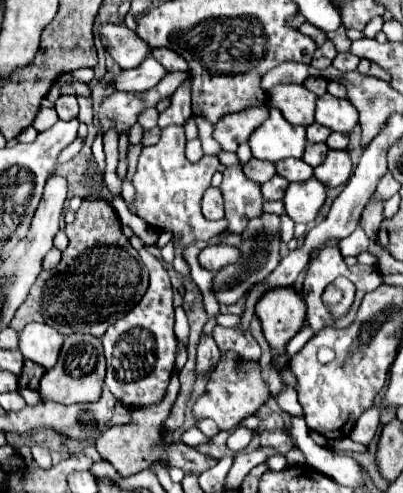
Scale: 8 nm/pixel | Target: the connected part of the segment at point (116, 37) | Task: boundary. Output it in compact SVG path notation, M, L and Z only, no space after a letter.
M106 23L100 27L100 37L104 47L110 51L112 59L122 67L122 69L132 69L138 67L146 57L152 55L152 49L144 39L140 39L134 31L130 31L122 23Z

